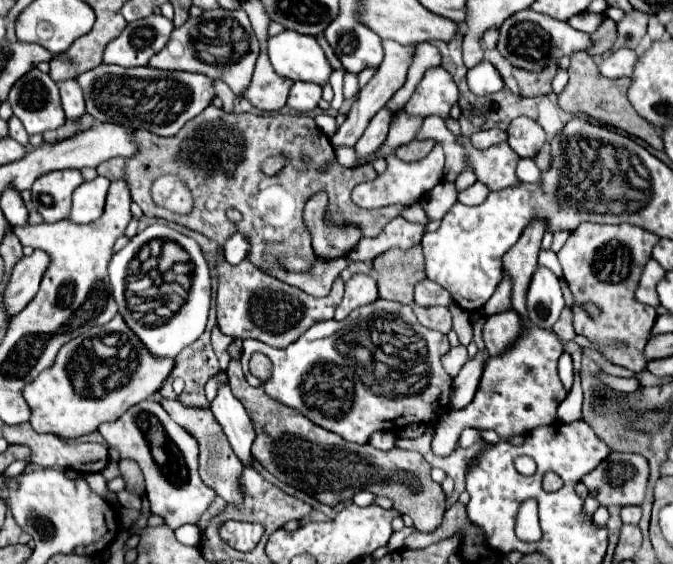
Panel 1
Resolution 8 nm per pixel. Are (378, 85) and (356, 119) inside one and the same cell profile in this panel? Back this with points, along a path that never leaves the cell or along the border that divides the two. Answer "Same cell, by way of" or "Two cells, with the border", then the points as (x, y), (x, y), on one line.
Same cell, by way of (367, 104)

